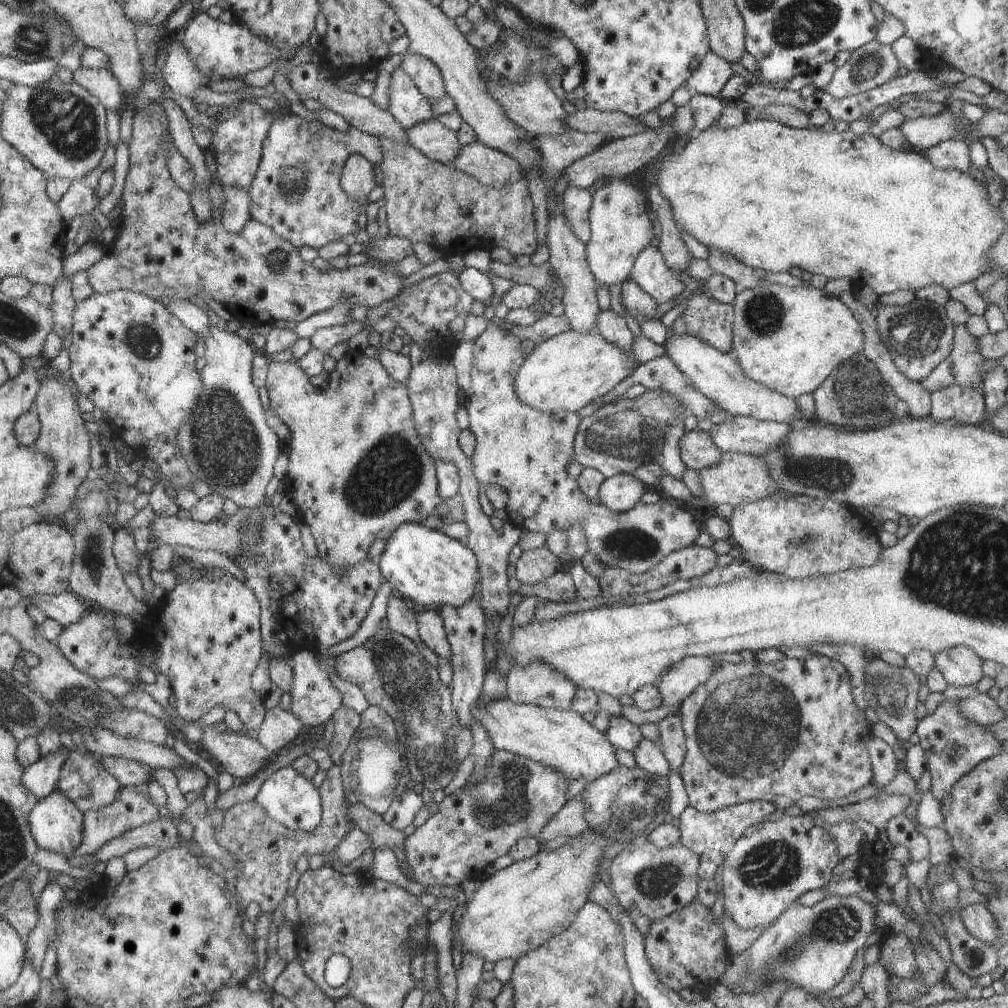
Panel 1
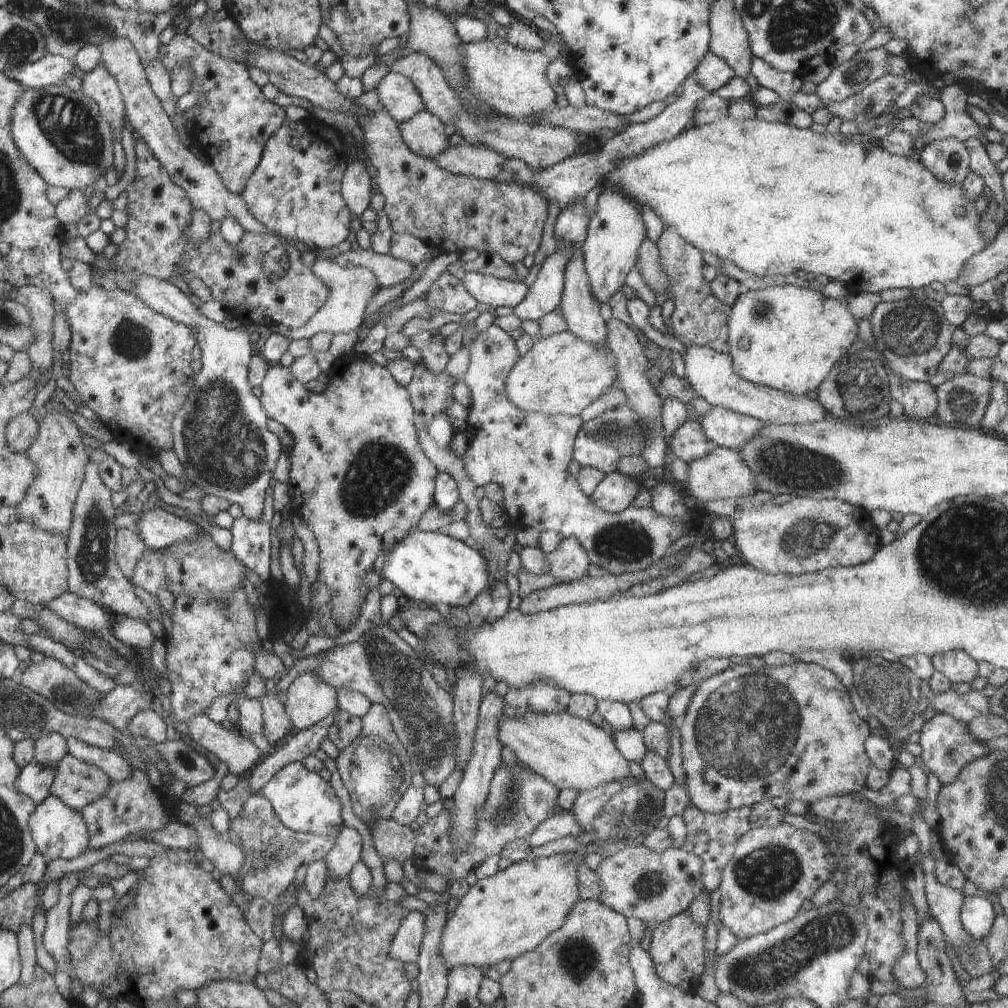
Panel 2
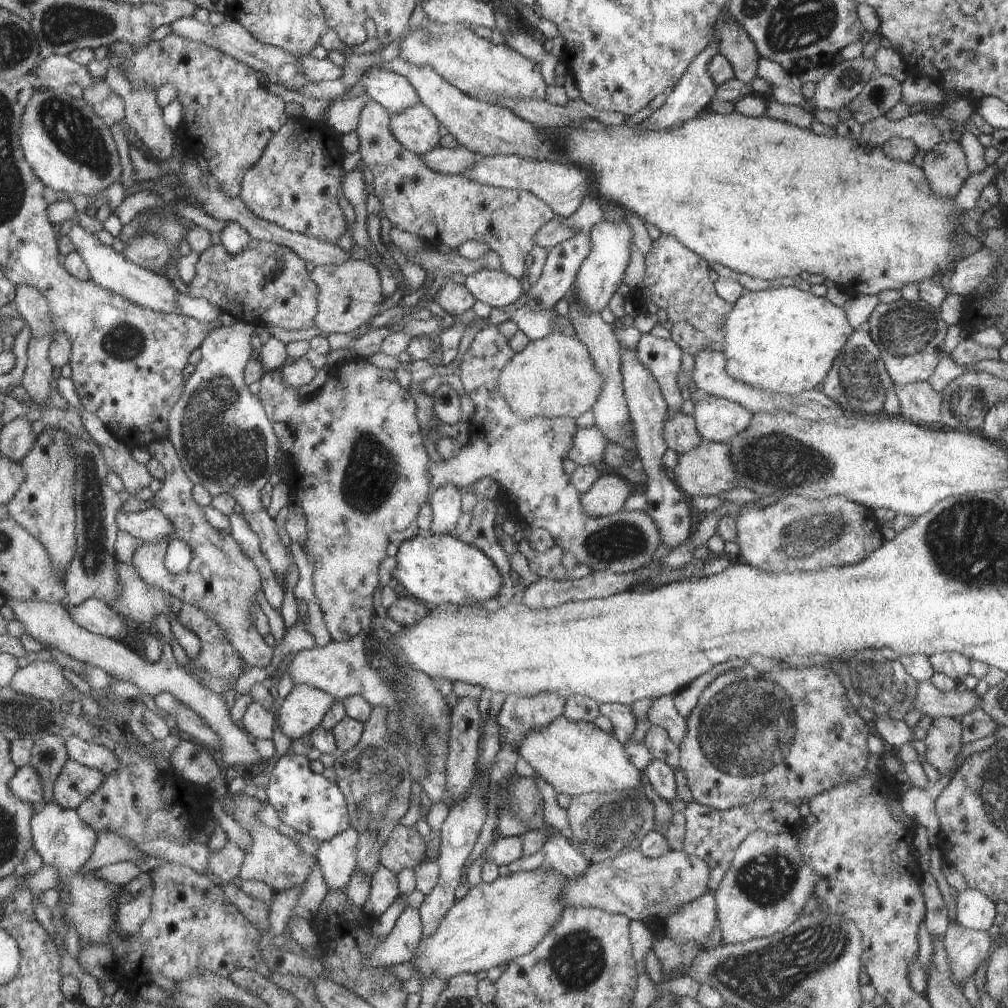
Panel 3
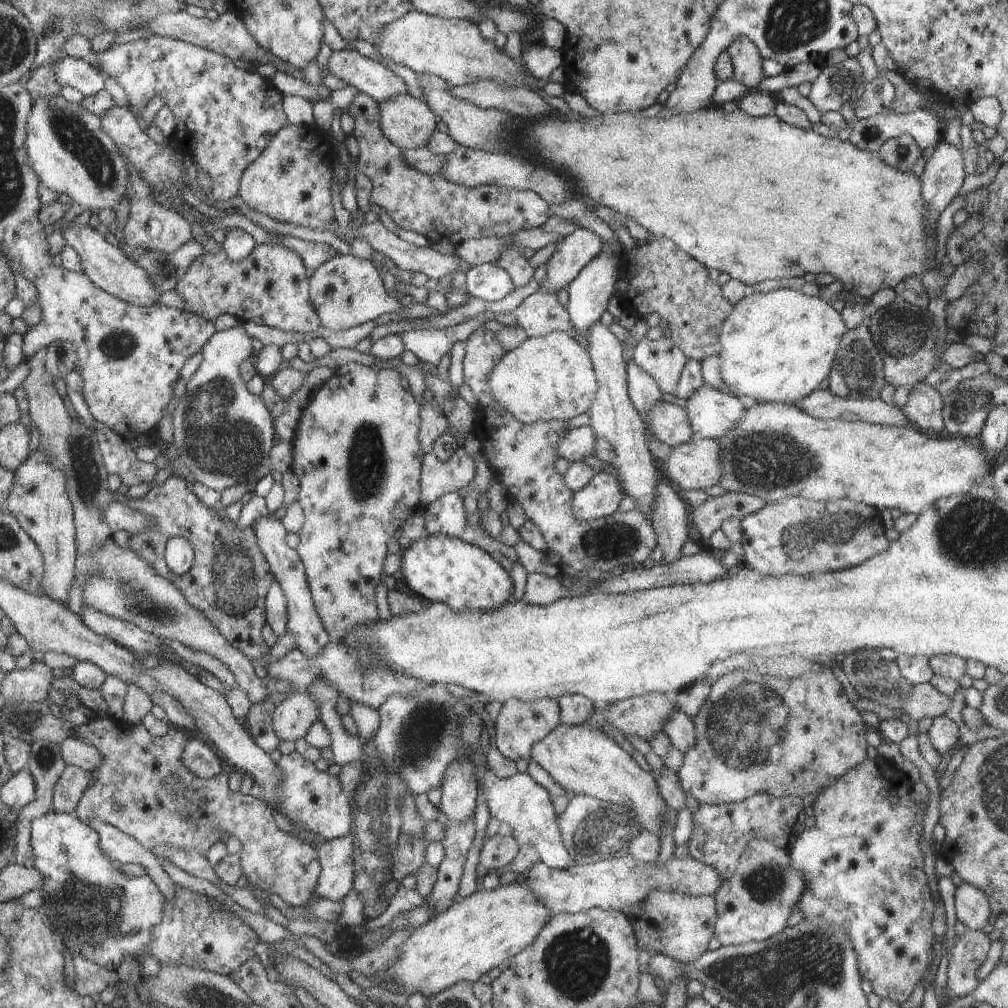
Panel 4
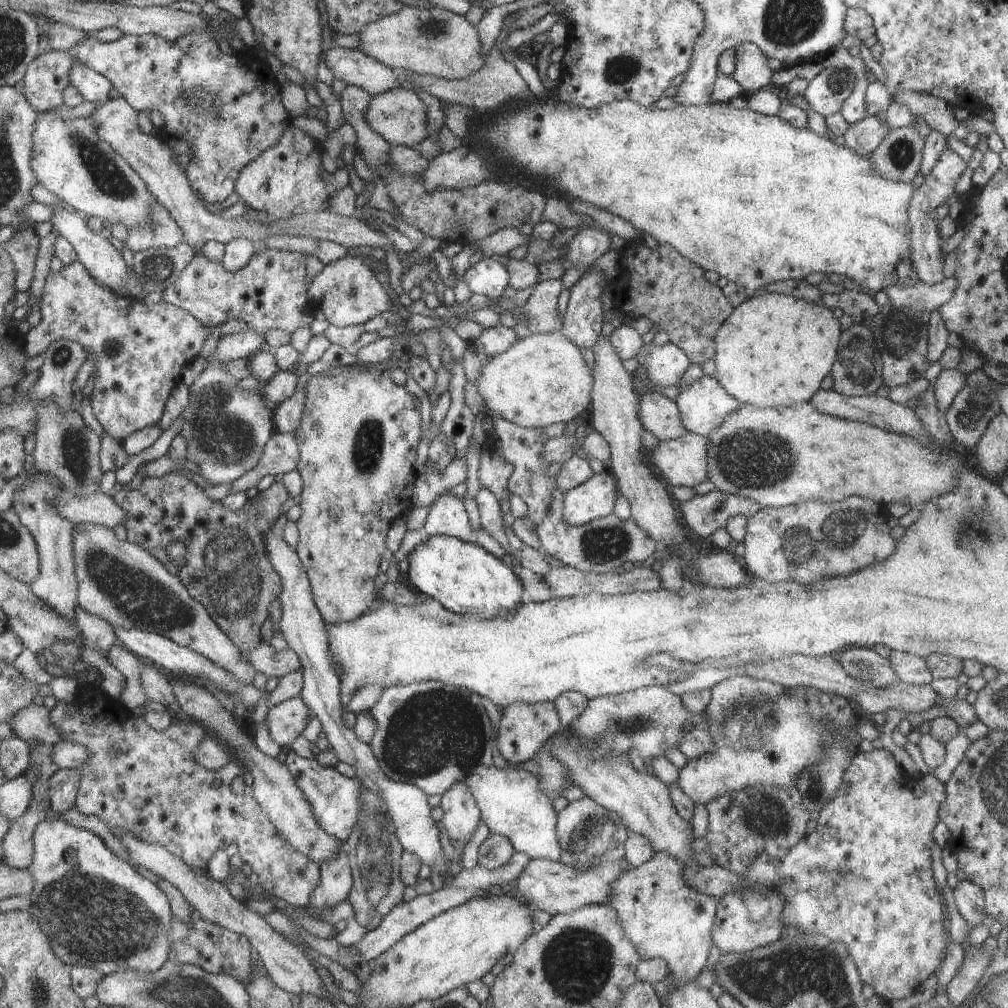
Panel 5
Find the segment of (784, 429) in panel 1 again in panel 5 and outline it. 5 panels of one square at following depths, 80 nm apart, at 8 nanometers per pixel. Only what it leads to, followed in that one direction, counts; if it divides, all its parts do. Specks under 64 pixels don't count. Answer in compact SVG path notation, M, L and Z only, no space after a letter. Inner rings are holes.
M705 375L680 388L674 402L678 406L682 426L686 431L701 436L710 436L718 426L722 426L728 414L742 406L714 377Z

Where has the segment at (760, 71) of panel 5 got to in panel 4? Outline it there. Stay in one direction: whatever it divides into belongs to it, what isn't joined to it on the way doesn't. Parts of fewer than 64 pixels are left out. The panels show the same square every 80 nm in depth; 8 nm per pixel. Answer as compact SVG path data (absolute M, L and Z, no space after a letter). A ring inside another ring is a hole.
M737 38L727 50L732 58L734 79L744 84L749 90L756 91L766 78L758 48L748 38Z

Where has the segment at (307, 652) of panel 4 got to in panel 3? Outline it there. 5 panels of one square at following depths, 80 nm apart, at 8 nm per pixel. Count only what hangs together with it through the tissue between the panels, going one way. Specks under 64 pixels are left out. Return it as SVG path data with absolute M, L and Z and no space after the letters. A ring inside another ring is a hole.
M237 321L234 326L221 327L216 325L210 334L206 334L204 342L200 347L202 360L196 370L192 372L190 379L186 382L182 396L172 411L168 420L170 431L169 442L174 446L174 451L186 472L186 477L192 485L204 486L212 497L228 494L242 506L242 516L248 522L248 526L258 542L260 550L266 556L272 571L276 576L281 575L286 580L287 569L294 565L294 556L283 544L278 534L278 528L274 518L263 507L260 500L260 491L269 482L270 476L277 472L277 458L279 452L278 438L273 430L273 423L270 422L262 402L256 395L251 395L249 386L244 380L244 368L251 357L255 356L250 344L250 336L254 333L253 326L249 323Z

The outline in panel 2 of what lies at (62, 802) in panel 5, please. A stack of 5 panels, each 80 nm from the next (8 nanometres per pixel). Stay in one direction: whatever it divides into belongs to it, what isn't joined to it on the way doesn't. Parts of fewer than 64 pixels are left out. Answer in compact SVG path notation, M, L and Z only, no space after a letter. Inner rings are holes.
M68 753L58 764L50 795L62 800L64 806L80 811L86 804L102 798L110 782L110 778L100 768Z

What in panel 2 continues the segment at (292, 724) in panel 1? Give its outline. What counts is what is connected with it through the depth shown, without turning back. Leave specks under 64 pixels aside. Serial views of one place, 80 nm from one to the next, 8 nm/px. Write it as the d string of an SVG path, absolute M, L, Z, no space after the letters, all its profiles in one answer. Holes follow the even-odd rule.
M271 692L265 694L258 699L263 709L264 729L261 733L272 746L289 733L293 732L290 718L284 711L284 705L281 704L278 697L274 697Z

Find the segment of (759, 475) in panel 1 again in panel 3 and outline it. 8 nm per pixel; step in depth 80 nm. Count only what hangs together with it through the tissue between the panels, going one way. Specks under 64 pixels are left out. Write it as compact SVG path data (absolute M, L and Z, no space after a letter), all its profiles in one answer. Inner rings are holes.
M705 440L700 442L696 448L684 452L684 454L678 454L677 464L670 471L670 475L688 498L694 496L717 496L724 490L737 488L736 484L738 484L734 480L736 474L734 474L732 462L730 462L728 445Z

